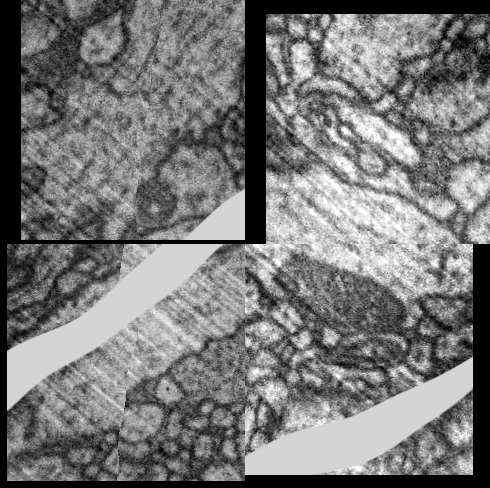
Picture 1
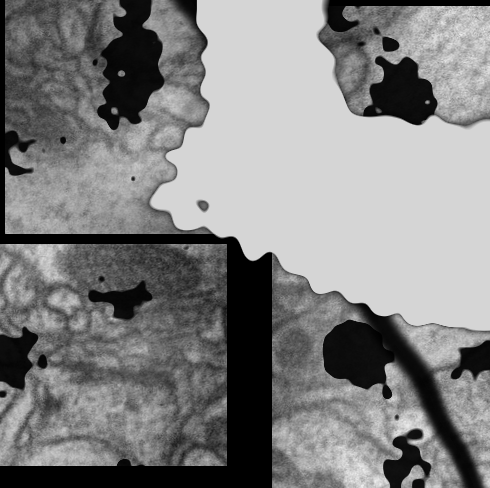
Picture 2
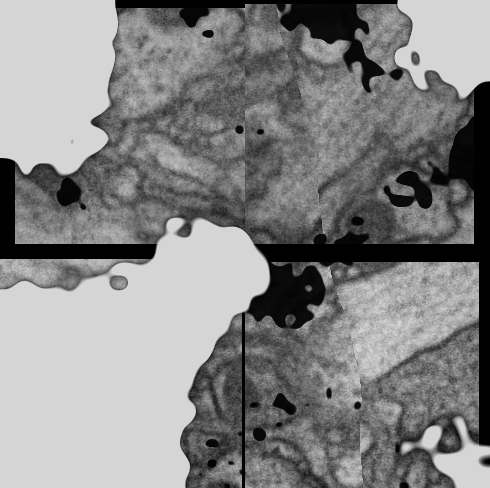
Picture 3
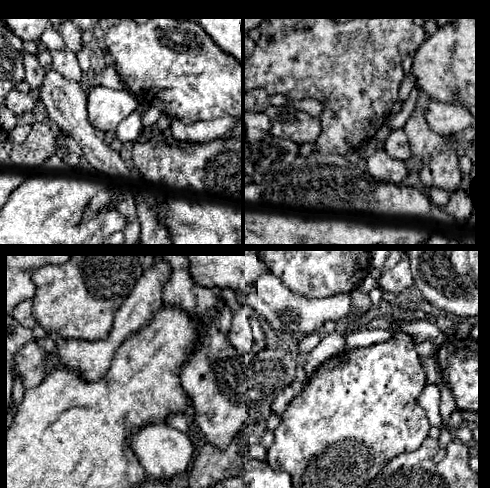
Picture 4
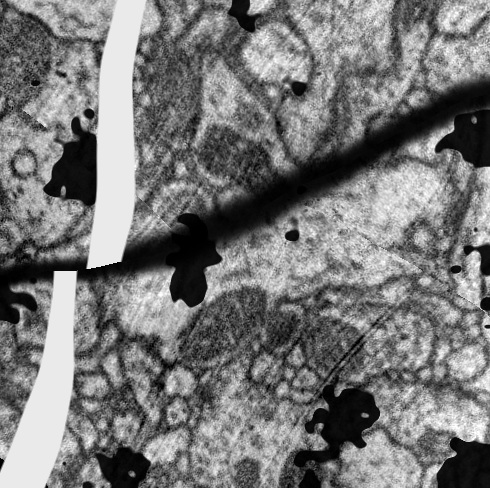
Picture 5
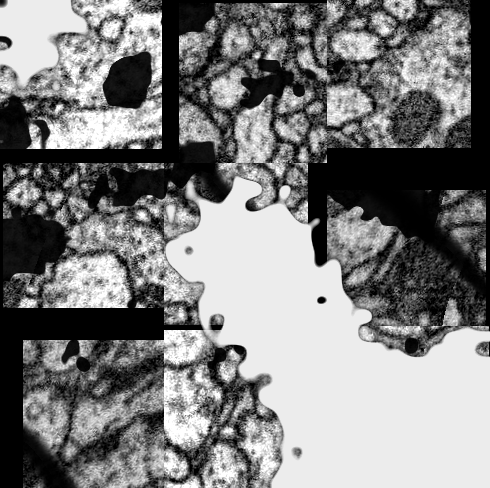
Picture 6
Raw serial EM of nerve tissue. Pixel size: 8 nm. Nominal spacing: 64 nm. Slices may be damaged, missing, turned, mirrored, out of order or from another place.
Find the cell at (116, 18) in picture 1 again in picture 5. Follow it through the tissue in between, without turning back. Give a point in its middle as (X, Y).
(275, 51)

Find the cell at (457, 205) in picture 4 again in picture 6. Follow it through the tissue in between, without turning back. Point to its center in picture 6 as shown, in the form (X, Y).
(176, 466)

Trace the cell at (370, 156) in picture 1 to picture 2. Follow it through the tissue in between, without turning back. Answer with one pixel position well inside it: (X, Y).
(136, 134)

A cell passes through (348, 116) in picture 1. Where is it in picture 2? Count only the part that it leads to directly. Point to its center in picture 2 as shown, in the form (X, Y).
(177, 98)

